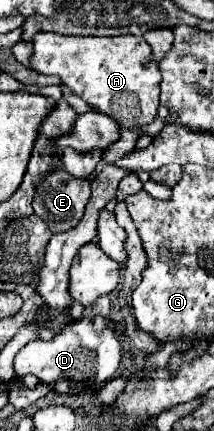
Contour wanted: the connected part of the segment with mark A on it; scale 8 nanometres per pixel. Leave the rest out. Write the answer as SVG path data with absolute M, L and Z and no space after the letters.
M37 33L33 37L31 69L43 75L59 75L85 103L113 117L121 129L149 125L157 117L161 71L143 37L73 37L61 33Z

